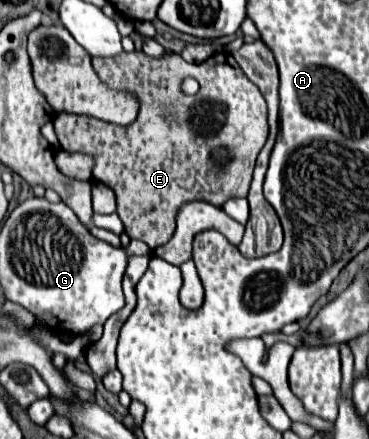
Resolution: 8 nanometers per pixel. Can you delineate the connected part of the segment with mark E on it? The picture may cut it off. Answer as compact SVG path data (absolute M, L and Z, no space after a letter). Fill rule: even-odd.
M135 50L135 52L121 52L119 56L111 56L111 58L97 58L97 56L95 56L95 58L93 58L93 68L95 68L95 72L99 74L99 78L101 78L105 84L125 84L125 92L131 92L131 94L135 94L135 96L139 98L141 110L139 110L137 120L135 120L133 124L129 124L129 126L115 126L115 124L109 124L109 122L103 122L103 120L97 120L97 118L91 118L91 116L79 116L79 114L57 114L55 120L53 120L53 124L55 124L55 134L57 134L59 144L61 144L63 150L69 150L69 152L87 152L87 154L91 154L91 156L95 158L93 180L103 182L105 186L109 186L109 188L115 192L117 202L119 202L119 218L123 220L123 226L125 226L127 236L129 236L129 238L143 240L151 250L155 250L157 246L167 244L169 238L173 236L173 232L175 232L175 214L177 214L177 210L179 210L181 204L193 202L193 200L207 200L207 202L211 202L213 206L223 206L229 198L247 196L247 192L249 192L249 184L251 184L255 160L257 160L257 154L261 152L261 148L263 148L263 144L265 144L265 140L267 140L267 132L269 132L269 126L267 126L267 104L265 104L265 98L261 96L259 88L243 74L243 70L241 70L239 66L233 66L233 64L237 64L237 62L235 62L235 58L233 58L229 52L215 54L215 56L211 56L209 60L201 62L201 64L189 64L189 62L185 62L185 60L183 60L179 54L175 54L175 52L171 52L171 54L167 54L167 56L159 58L159 60L151 60L149 56L143 56L143 52L137 52L137 50ZM187 76L199 80L199 86L201 86L201 88L199 88L199 92L197 92L195 96L185 96L185 94L181 92L181 88L179 88L181 82L183 82L183 78L187 78ZM165 102L171 104L171 108L175 108L175 120L171 120L171 122L167 122L167 118L163 116L163 104L165 104ZM215 148L227 148L227 152L229 152L229 156L231 156L231 162L227 164L225 170L217 170L215 162L211 160L211 152L213 152Z

